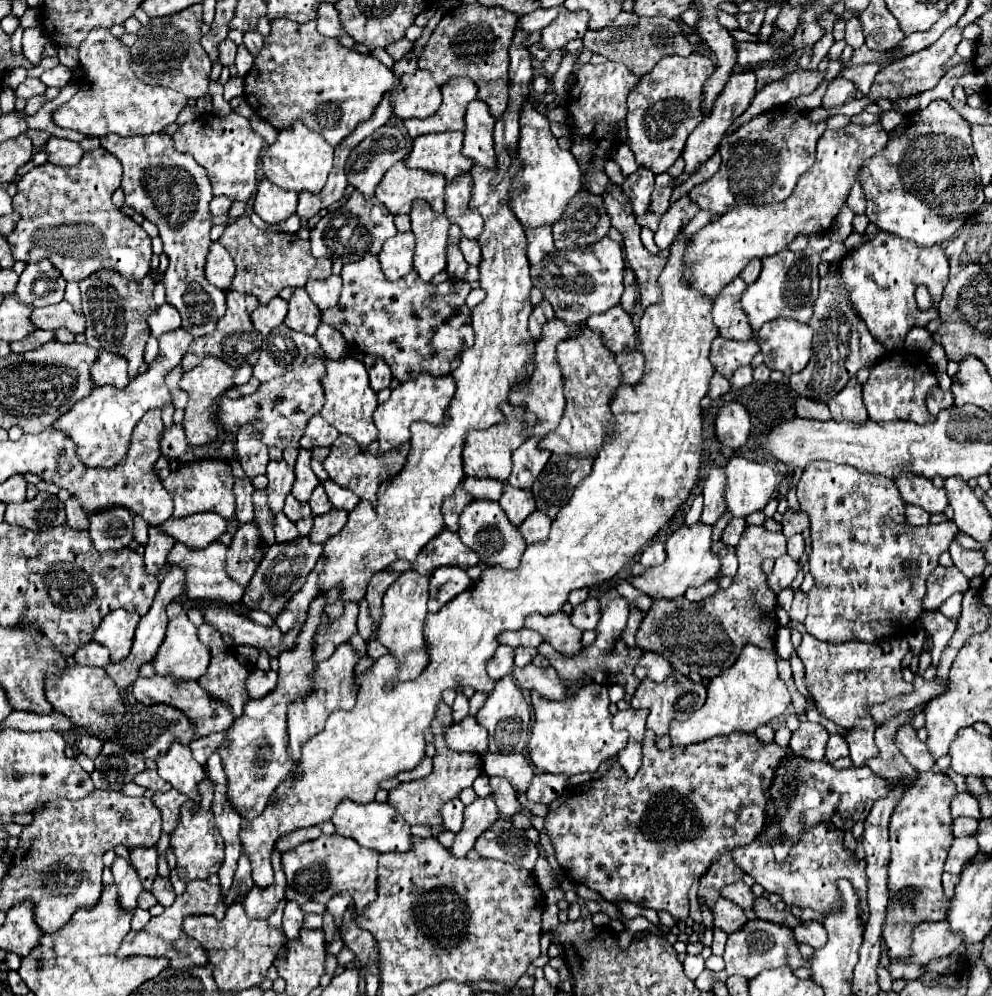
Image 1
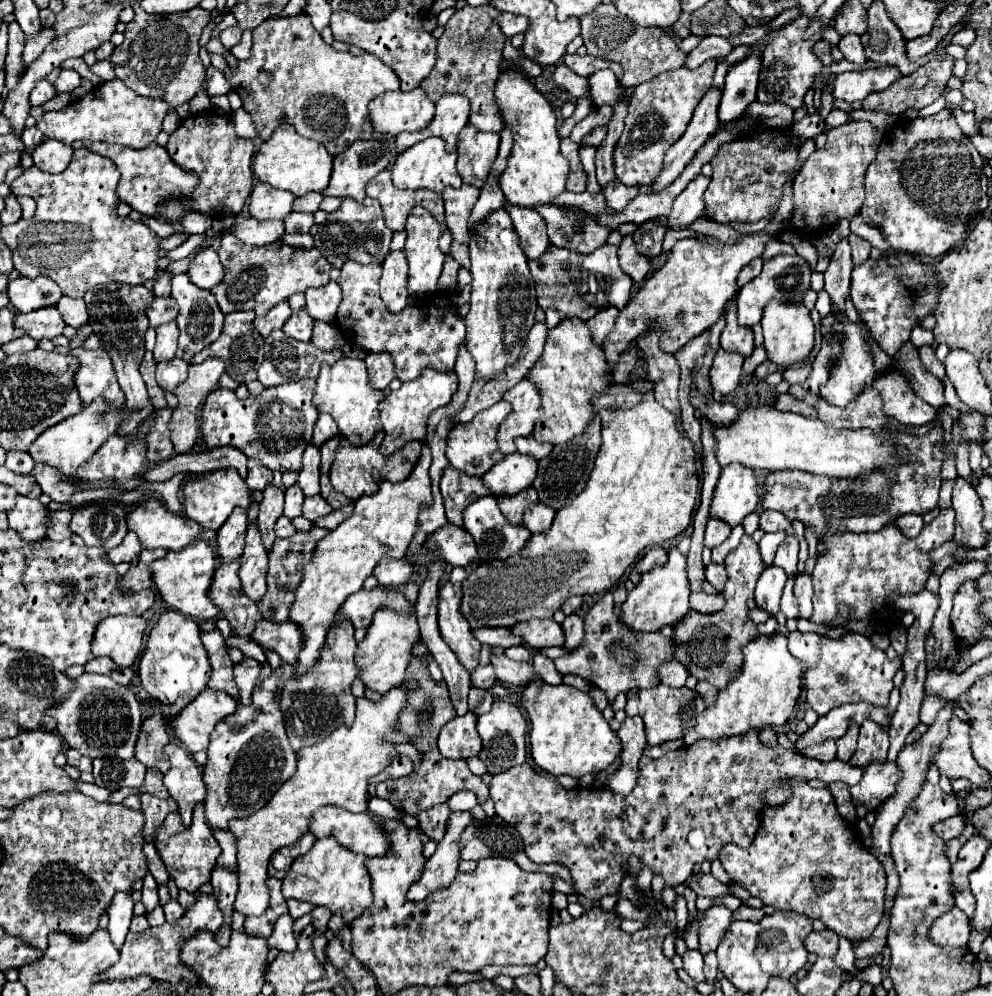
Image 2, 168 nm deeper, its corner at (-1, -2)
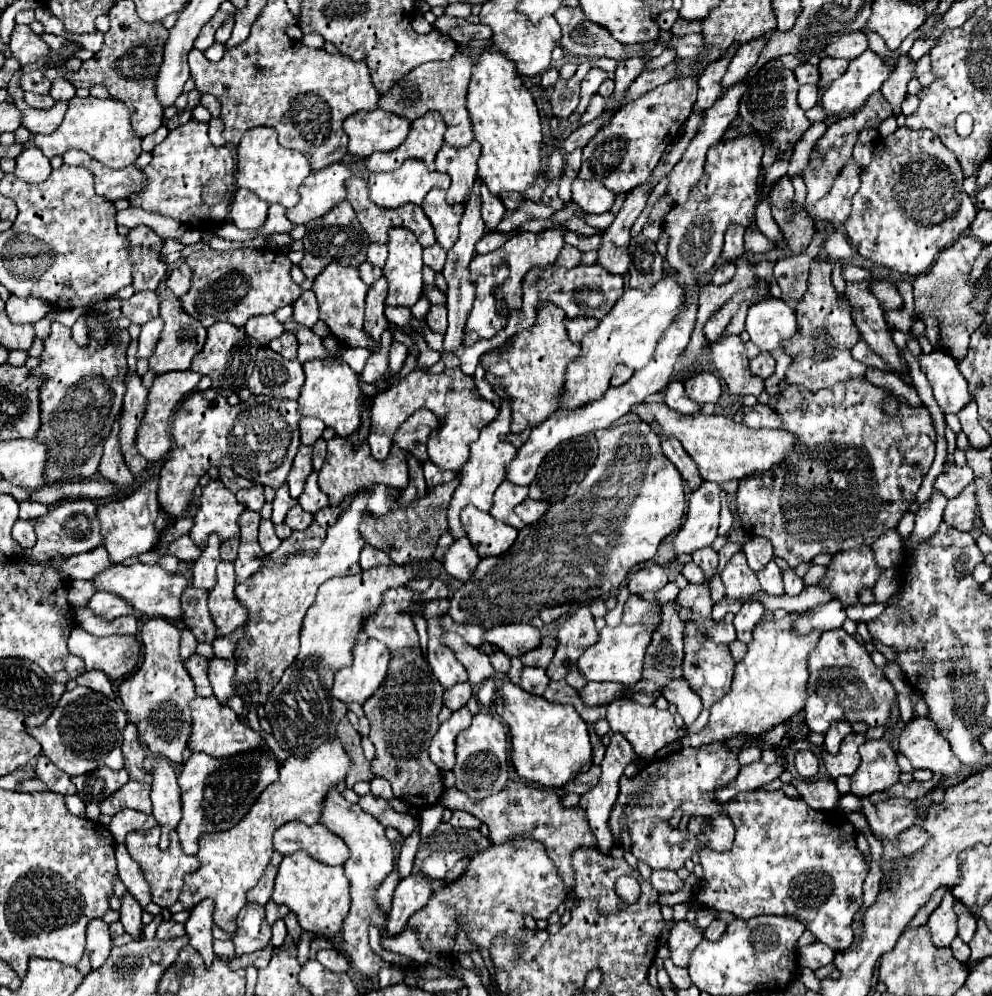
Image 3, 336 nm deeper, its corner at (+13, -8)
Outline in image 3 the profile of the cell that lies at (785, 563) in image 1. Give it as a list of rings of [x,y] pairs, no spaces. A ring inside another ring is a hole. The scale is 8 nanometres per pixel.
[[[756,600],[744,602],[744,606],[734,616],[734,622],[732,622],[736,628],[736,638],[740,642],[744,642],[744,644],[752,642],[752,628],[760,622],[764,612],[766,612],[766,608],[760,602],[756,602]]]

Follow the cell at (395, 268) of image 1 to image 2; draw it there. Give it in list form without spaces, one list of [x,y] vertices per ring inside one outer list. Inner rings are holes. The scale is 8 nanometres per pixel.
[[[394,250],[384,260],[380,294],[390,312],[400,312],[408,304],[408,260],[404,250]]]

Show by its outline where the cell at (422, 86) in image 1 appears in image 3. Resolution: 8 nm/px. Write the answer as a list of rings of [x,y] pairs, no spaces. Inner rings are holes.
[[[384,110],[356,112],[344,122],[348,134],[348,152],[356,158],[368,158],[374,152],[390,152],[398,148],[408,132],[410,122]]]

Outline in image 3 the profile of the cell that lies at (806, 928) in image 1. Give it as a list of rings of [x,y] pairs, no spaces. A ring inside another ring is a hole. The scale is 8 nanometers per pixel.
[[[814,942],[814,944],[804,946],[804,948],[798,950],[798,962],[800,962],[802,968],[818,970],[822,966],[832,964],[832,960],[834,960],[834,950],[830,950],[822,942]]]

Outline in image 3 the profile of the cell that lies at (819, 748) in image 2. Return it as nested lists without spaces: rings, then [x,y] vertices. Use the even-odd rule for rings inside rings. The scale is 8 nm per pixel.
[[[800,750],[796,754],[796,772],[802,776],[802,778],[814,778],[818,772],[820,772],[820,760],[814,752],[810,750]]]

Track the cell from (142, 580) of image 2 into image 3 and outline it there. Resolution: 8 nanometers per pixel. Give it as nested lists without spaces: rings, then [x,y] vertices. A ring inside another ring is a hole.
[[[96,592],[96,594],[90,598],[88,608],[90,608],[96,616],[100,616],[102,620],[116,620],[116,618],[120,618],[120,616],[134,614],[132,606],[128,606],[126,600],[114,596],[114,594],[108,594],[108,592],[104,592],[104,594],[98,594],[98,592]]]

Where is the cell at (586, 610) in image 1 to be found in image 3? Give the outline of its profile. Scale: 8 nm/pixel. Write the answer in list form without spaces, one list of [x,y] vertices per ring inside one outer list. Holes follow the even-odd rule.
[[[544,638],[538,648],[526,652],[520,660],[524,666],[536,666],[538,664],[538,668],[546,668],[550,664],[550,660],[554,658],[554,650],[556,650],[556,640]]]

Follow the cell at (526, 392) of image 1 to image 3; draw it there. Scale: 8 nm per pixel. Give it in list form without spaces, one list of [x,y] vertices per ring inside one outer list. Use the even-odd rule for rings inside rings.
[[[502,398],[502,408],[500,408],[498,418],[482,430],[480,438],[474,442],[474,446],[470,450],[470,458],[468,458],[466,466],[460,470],[462,482],[460,482],[458,490],[454,492],[450,508],[448,508],[448,530],[450,530],[450,534],[454,534],[454,540],[466,536],[466,532],[462,530],[462,524],[460,524],[462,508],[472,504],[480,510],[490,510],[496,488],[506,480],[506,466],[508,466],[508,462],[512,462],[512,458],[516,454],[516,448],[500,448],[500,438],[506,434],[510,434],[510,402],[506,402]]]

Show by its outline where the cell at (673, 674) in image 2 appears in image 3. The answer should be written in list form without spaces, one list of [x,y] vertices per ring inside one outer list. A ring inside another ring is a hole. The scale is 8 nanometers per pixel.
[[[686,680],[670,682],[662,694],[670,704],[676,706],[676,712],[684,718],[686,726],[690,726],[702,712],[702,702],[700,702],[698,694],[694,694],[694,690],[690,688],[690,684]]]

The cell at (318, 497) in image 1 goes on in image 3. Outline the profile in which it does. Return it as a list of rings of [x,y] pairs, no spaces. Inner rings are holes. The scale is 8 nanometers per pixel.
[[[296,504],[294,510],[290,510],[290,512],[286,514],[286,520],[284,520],[284,522],[286,522],[292,530],[306,530],[306,526],[310,526],[312,520],[314,520],[312,514],[306,512],[306,510],[302,510],[300,504]]]

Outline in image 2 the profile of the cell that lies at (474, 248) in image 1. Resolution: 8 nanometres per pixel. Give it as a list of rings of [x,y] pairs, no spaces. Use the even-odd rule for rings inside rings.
[[[452,242],[452,258],[462,266],[462,268],[470,268],[470,258],[468,258],[468,246],[464,244],[456,244]]]

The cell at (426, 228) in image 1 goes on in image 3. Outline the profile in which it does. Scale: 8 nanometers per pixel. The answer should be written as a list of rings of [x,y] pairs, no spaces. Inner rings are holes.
[[[390,228],[388,260],[382,274],[388,280],[386,306],[412,308],[422,298],[422,246],[406,228]]]

